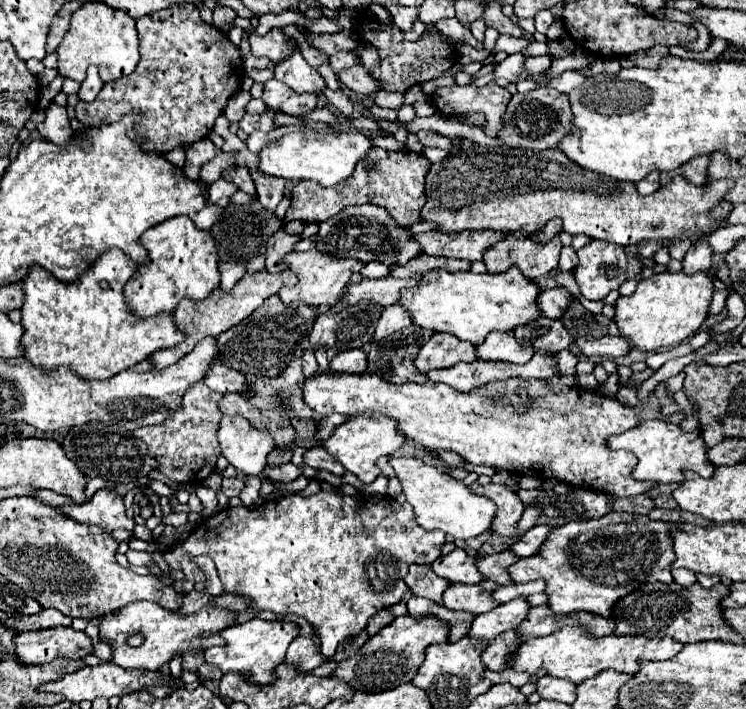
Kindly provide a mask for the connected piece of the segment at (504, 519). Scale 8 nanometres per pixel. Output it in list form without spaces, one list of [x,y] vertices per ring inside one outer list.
[[[495,483],[479,487],[475,493],[489,497],[497,505],[497,513],[493,519],[493,531],[501,537],[517,539],[519,533],[515,531],[515,525],[525,509],[525,505],[519,501],[519,497],[505,485],[495,485]]]

